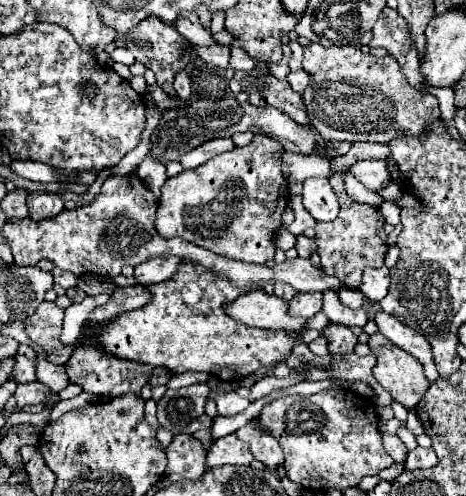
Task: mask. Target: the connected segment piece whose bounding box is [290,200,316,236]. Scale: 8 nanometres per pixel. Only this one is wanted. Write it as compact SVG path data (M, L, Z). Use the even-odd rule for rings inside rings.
M298 200L298 202L292 202L290 206L292 206L294 214L296 214L296 220L290 224L290 232L292 232L294 236L302 234L306 228L312 228L312 226L316 224L316 220L304 210L304 206L300 204L300 200Z

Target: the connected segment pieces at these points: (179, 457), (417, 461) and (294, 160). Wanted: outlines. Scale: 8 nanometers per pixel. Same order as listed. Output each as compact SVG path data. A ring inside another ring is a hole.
M190 434L174 436L172 444L166 448L168 466L166 480L198 480L206 470L206 450L204 446Z
M418 446L416 450L408 452L408 458L406 458L404 468L406 468L406 470L432 468L432 466L436 466L436 462L438 462L438 458L436 458L436 454L434 454L432 448L420 448L420 446Z
M282 152L282 172L290 182L304 182L310 176L324 176L328 178L332 174L330 170L330 156L320 156L320 154L292 154L292 152Z

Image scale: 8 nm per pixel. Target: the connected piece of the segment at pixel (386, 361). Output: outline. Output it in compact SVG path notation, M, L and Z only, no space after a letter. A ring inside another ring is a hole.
M380 332L372 334L368 340L372 354L378 358L374 366L374 378L378 384L392 394L392 398L406 408L416 408L426 388L430 386L424 376L424 366L408 352L402 352Z

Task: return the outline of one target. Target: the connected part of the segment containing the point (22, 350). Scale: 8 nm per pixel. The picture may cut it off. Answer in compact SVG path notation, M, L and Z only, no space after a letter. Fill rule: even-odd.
M20 344L16 356L16 364L12 368L12 378L20 384L36 380L36 354L28 344Z

